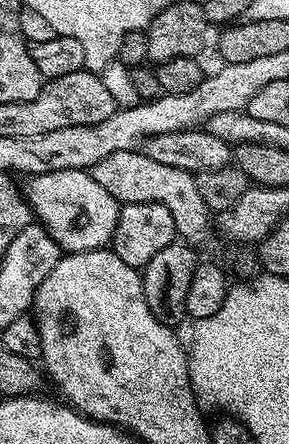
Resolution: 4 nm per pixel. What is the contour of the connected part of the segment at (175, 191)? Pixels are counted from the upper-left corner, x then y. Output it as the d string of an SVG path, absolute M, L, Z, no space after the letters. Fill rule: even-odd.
M139 149L119 150L106 160L94 164L90 168L91 176L114 196L117 202L157 202L166 204L170 208L170 216L174 216L177 235L185 243L197 244L208 238L208 229L214 226L214 218L208 205L202 200L202 192L198 192L196 175L186 172L182 168L170 168L170 164L162 164L150 156L146 156Z

